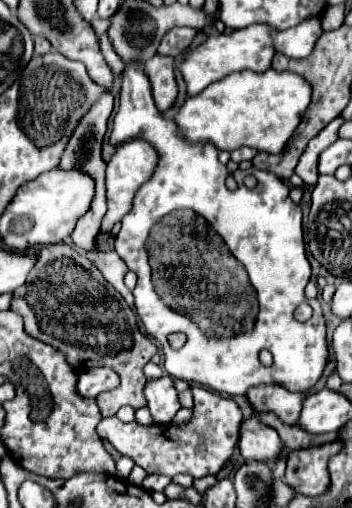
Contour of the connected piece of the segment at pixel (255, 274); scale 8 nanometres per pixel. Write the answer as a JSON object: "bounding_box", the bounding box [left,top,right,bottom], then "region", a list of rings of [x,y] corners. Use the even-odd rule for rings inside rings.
{"bounding_box":[110,63,328,395],"region":[[[138,63],[128,65],[122,75],[120,111],[114,117],[110,143],[118,146],[136,137],[142,137],[150,145],[154,145],[158,153],[158,169],[154,169],[154,177],[150,177],[146,185],[140,185],[138,193],[134,195],[132,209],[126,213],[126,217],[122,217],[122,227],[116,237],[114,249],[124,259],[128,269],[138,275],[134,305],[146,331],[164,347],[166,371],[174,379],[208,385],[216,393],[228,395],[246,395],[250,387],[266,383],[282,385],[294,393],[306,393],[308,389],[312,389],[324,375],[324,367],[328,363],[328,341],[326,323],[318,299],[304,297],[304,287],[310,279],[310,261],[304,249],[302,209],[290,199],[290,187],[284,185],[274,173],[252,167],[258,185],[254,189],[244,187],[242,179],[244,175],[248,175],[248,171],[238,169],[234,177],[238,188],[230,191],[224,183],[228,171],[218,161],[218,149],[212,143],[188,143],[180,137],[174,121],[166,119],[156,109],[150,93],[150,81],[142,65]],[[174,209],[194,209],[196,213],[202,213],[208,225],[216,233],[222,233],[222,237],[226,237],[230,253],[234,253],[234,257],[238,257],[238,261],[246,265],[250,283],[256,289],[260,303],[260,311],[252,331],[228,339],[208,339],[200,331],[200,327],[190,321],[190,317],[174,313],[156,295],[152,285],[146,238],[154,223],[158,223],[166,213],[172,213]],[[304,301],[310,303],[314,314],[305,323],[300,323],[294,319],[292,313]],[[176,331],[182,331],[188,341],[182,349],[172,351],[166,335]],[[260,349],[268,349],[272,353],[274,363],[270,367],[264,367],[260,363]]]}

